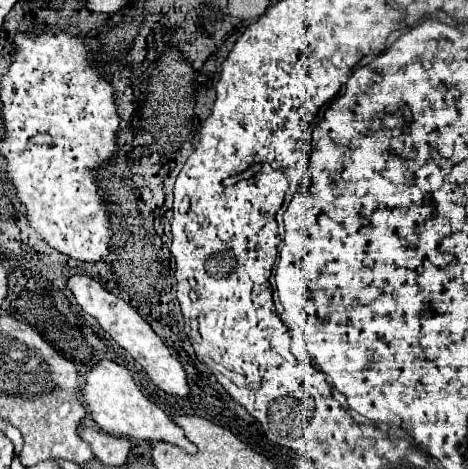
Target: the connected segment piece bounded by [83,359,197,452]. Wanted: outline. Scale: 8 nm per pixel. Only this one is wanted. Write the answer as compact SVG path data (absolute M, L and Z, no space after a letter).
M103 359L92 367L87 376L85 390L83 390L83 400L91 410L93 420L97 426L113 436L131 436L137 440L163 440L181 446L187 452L195 452L197 448L185 438L183 430L153 402L149 402L137 384L133 382L129 370L114 361Z

